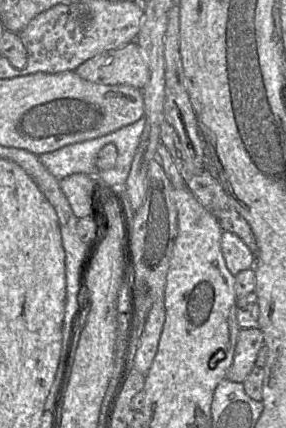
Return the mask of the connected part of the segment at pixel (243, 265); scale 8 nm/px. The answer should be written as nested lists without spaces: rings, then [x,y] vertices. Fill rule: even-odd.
[[[223,231],[221,251],[227,268],[234,276],[255,266],[255,255],[244,241],[232,232]]]

